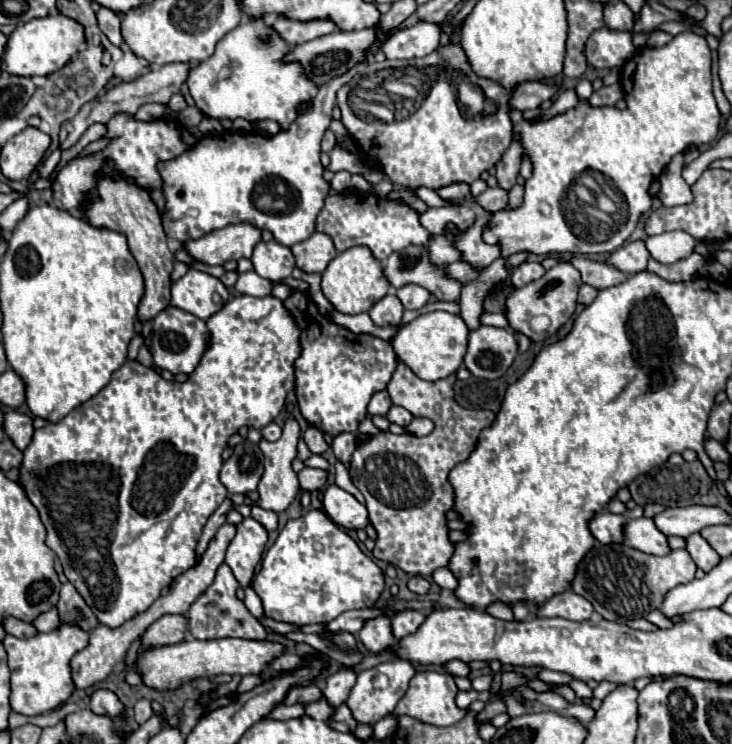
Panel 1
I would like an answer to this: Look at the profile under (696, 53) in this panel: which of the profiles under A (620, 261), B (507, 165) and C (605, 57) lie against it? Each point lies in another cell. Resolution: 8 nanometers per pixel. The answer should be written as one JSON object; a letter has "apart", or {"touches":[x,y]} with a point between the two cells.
{"A":{"touches":[616,249]},"B":{"touches":[521,143]},"C":{"touches":[629,58]}}

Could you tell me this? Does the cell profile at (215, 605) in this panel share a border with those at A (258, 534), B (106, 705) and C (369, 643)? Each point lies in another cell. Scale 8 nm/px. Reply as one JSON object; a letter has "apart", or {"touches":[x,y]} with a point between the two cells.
{"A":{"touches":[233,573]},"B":"apart","C":"apart"}

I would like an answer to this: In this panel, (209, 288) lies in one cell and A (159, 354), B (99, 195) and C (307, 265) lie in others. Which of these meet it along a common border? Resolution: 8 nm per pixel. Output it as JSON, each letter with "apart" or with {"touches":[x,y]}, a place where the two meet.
{"A":{"touches":[188,311]},"B":{"touches":[170,293]},"C":"apart"}

